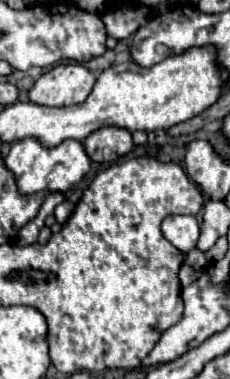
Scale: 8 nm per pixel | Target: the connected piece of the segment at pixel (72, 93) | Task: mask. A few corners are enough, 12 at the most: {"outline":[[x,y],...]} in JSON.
{"outline":[[58,64],[30,88],[30,102],[72,106],[96,78],[82,64]]}

